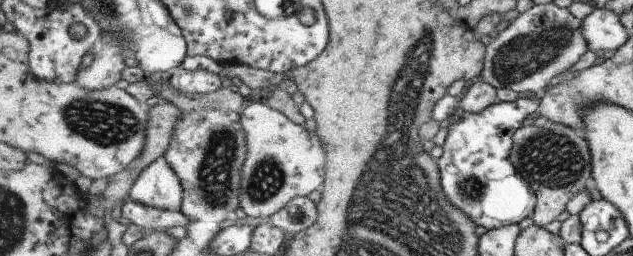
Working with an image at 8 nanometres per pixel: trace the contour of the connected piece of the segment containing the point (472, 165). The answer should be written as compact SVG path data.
M521 96L514 101L498 101L482 112L464 111L460 120L447 126L443 154L437 160L444 194L447 194L452 206L466 212L476 226L486 231L519 224L535 213L536 191L512 164L511 150L514 134L522 128L528 114L540 110L540 101L539 96L535 99Z

